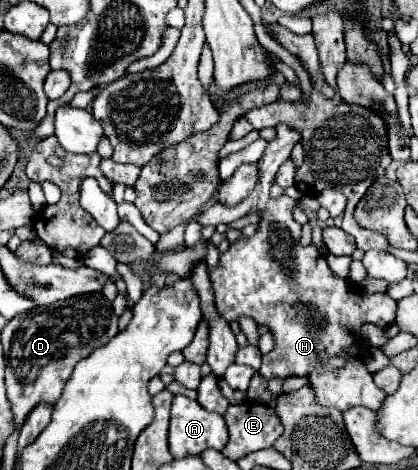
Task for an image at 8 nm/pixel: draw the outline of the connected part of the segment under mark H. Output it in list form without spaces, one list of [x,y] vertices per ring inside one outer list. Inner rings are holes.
[[[277,125],[277,137],[267,143],[263,157],[257,163],[259,179],[251,195],[231,209],[225,205],[213,205],[197,217],[203,227],[216,227],[222,222],[240,219],[249,211],[261,211],[263,215],[257,225],[259,229],[251,239],[237,239],[229,251],[223,253],[217,267],[209,267],[211,289],[215,293],[213,303],[227,323],[239,321],[239,317],[251,317],[258,326],[266,325],[271,329],[275,337],[275,349],[263,357],[263,369],[259,371],[265,379],[309,375],[309,385],[315,389],[317,401],[321,405],[337,407],[341,411],[361,405],[379,411],[387,393],[373,383],[373,377],[361,359],[345,355],[343,347],[357,341],[355,333],[359,333],[359,327],[365,323],[365,319],[371,319],[373,325],[389,325],[395,321],[397,303],[387,293],[361,297],[359,291],[349,291],[345,279],[331,275],[325,257],[315,259],[315,253],[319,251],[313,245],[299,245],[301,225],[291,217],[291,211],[297,205],[295,199],[269,197],[269,187],[273,185],[279,165],[289,159],[291,149],[299,141],[301,133],[297,129],[291,129],[289,125]],[[331,355],[345,357],[347,365],[337,371],[325,371],[323,365]]]

